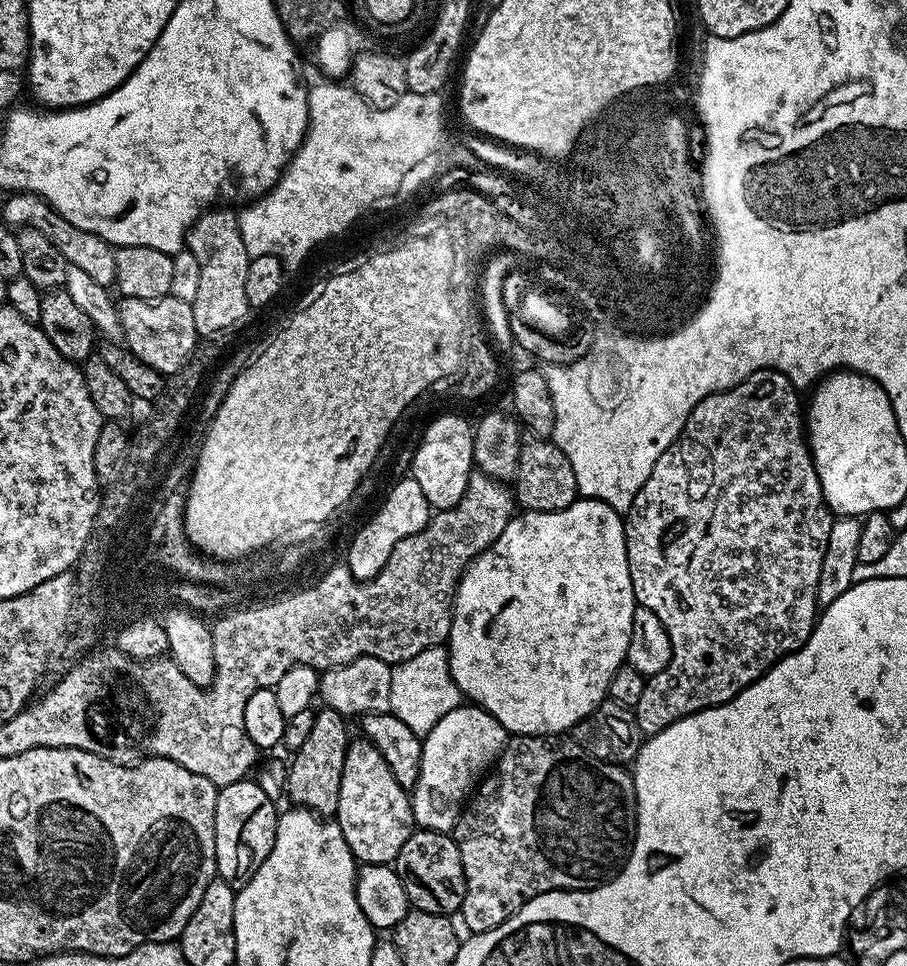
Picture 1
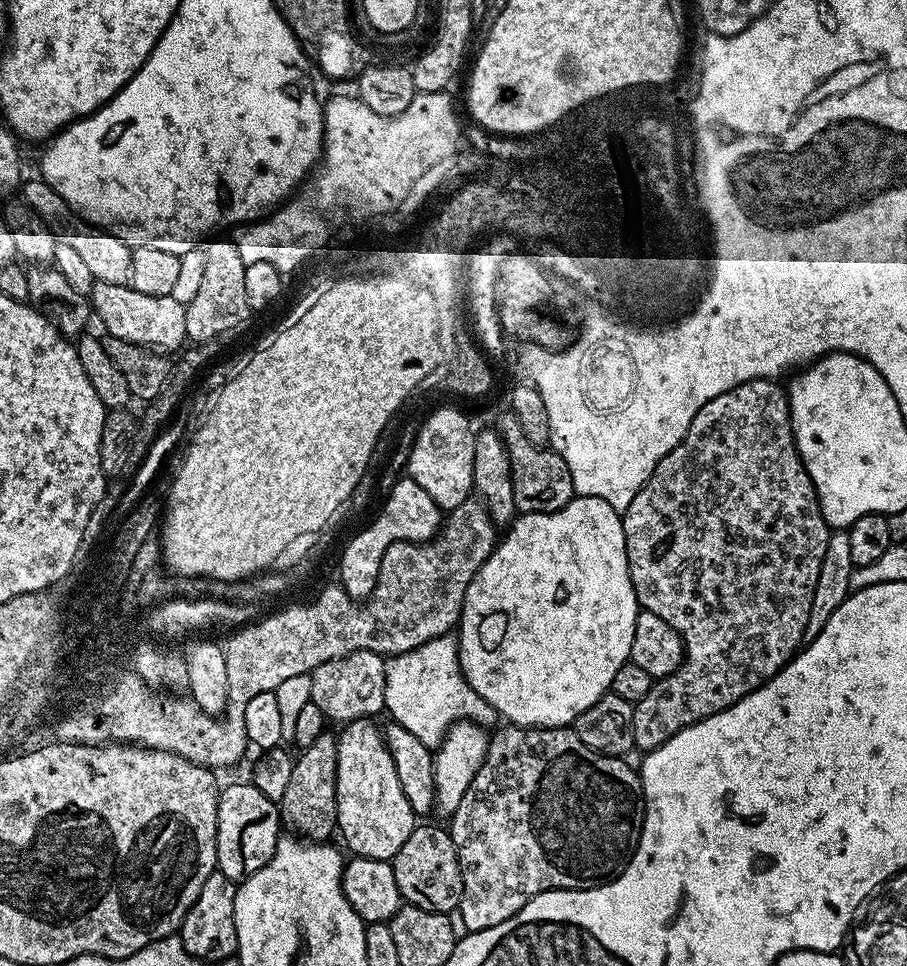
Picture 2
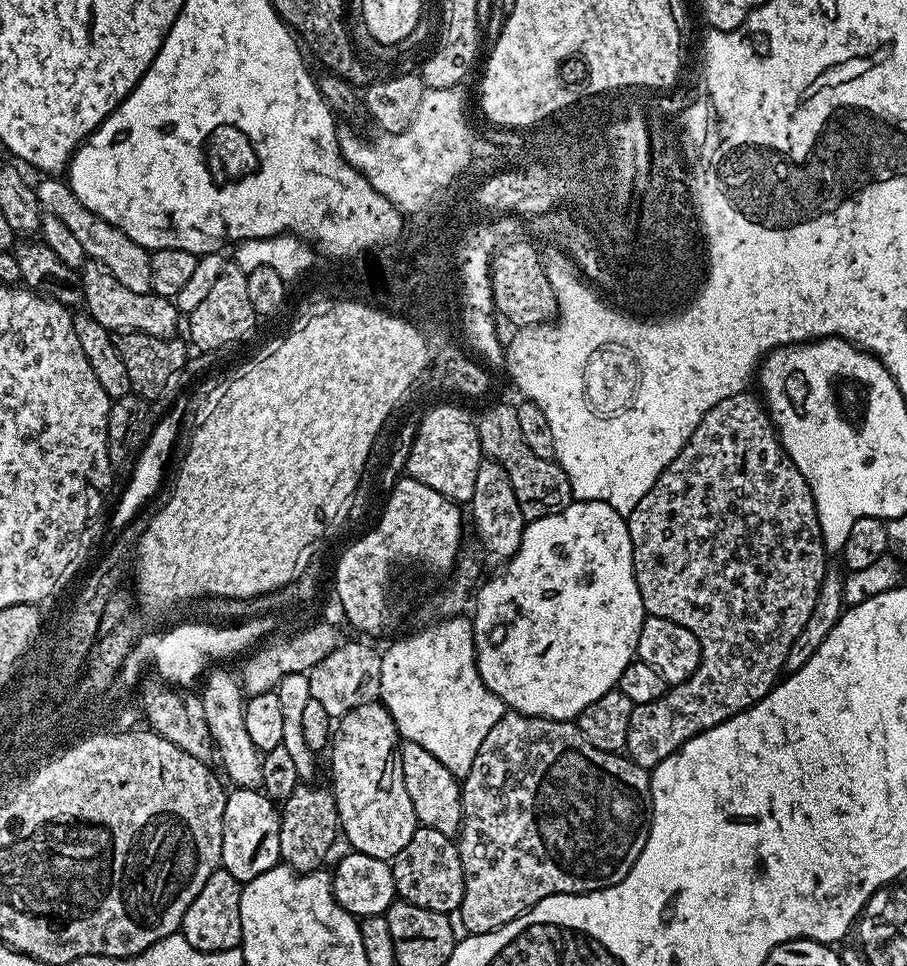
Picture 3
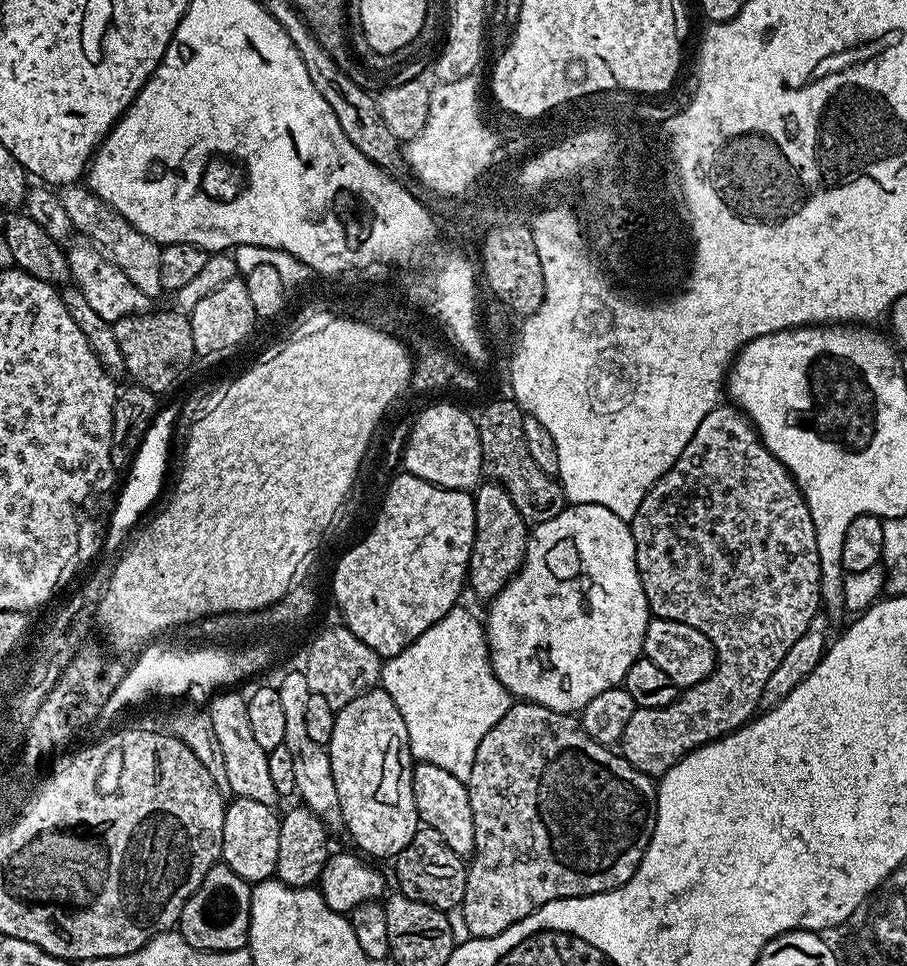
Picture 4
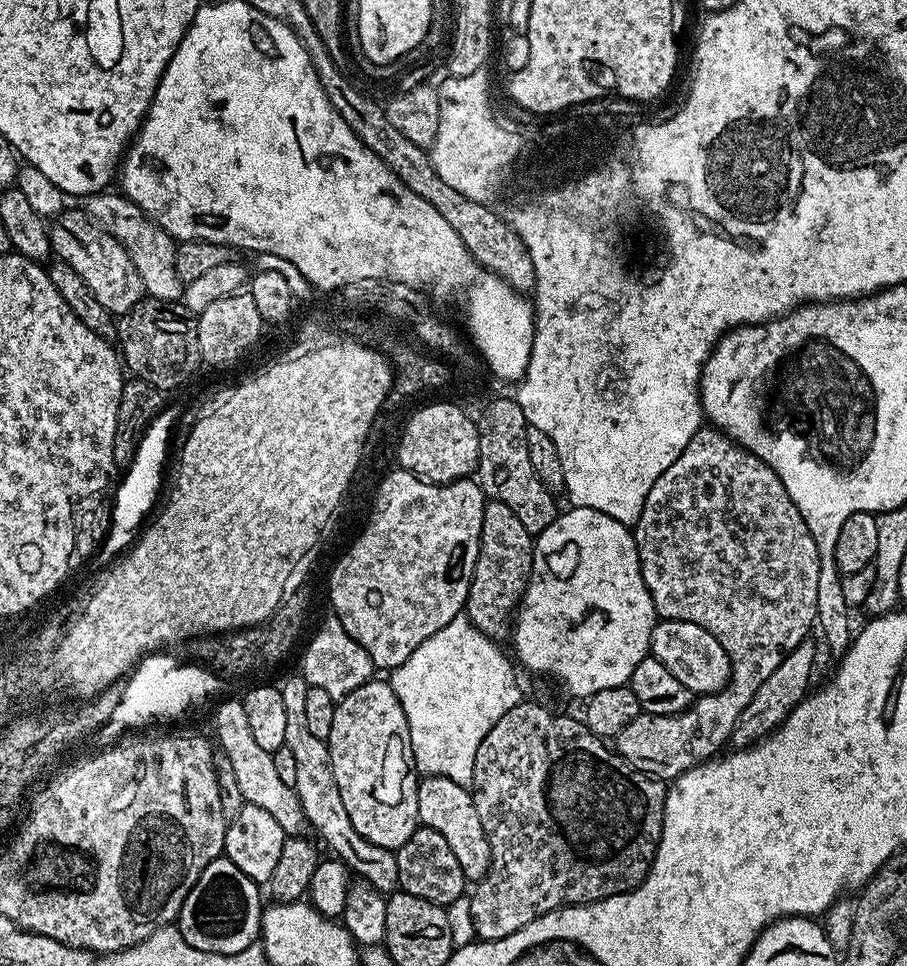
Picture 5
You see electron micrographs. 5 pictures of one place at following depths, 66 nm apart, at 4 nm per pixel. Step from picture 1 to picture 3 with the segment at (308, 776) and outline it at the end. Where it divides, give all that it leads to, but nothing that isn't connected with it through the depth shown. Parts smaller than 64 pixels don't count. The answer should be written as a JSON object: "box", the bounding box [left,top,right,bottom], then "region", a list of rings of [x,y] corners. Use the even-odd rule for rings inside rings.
{"box":[280,782,340,872],"region":[[[300,782],[288,798],[283,800],[280,813],[280,859],[295,872],[314,872],[332,852],[338,840],[340,815],[331,787],[315,788],[312,782]]]}

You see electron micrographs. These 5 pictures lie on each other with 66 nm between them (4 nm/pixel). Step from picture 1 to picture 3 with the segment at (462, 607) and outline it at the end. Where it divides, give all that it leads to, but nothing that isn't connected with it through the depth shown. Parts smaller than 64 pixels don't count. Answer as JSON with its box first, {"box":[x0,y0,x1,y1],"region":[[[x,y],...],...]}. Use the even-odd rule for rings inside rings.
{"box":[470,500,646,721],"region":[[[576,500],[566,506],[566,510],[562,510],[558,514],[550,514],[546,518],[538,518],[537,520],[527,521],[524,525],[524,533],[522,534],[522,542],[518,546],[518,550],[507,564],[499,569],[497,576],[492,576],[488,581],[485,579],[483,583],[475,589],[474,604],[476,600],[476,609],[470,612],[472,629],[474,630],[474,646],[476,647],[476,665],[478,666],[478,674],[482,678],[482,682],[486,682],[486,686],[494,694],[498,694],[498,698],[502,698],[502,702],[513,712],[521,712],[524,716],[541,716],[542,718],[550,718],[551,720],[570,720],[575,721],[581,714],[582,710],[586,710],[586,706],[590,706],[590,702],[598,702],[598,698],[602,698],[602,694],[613,691],[619,685],[622,678],[622,670],[626,670],[626,666],[636,656],[636,647],[638,646],[638,634],[642,630],[642,622],[646,615],[644,611],[644,603],[642,602],[642,594],[638,590],[638,582],[636,575],[632,569],[632,543],[630,542],[630,534],[628,533],[628,522],[625,517],[618,514],[618,510],[614,510],[614,506],[610,506],[601,500]]]}

